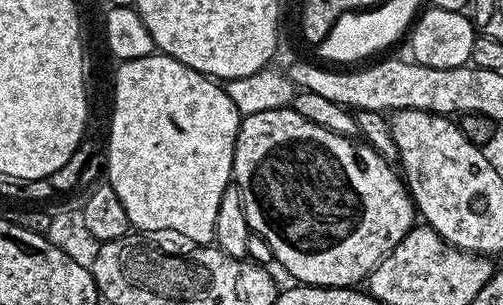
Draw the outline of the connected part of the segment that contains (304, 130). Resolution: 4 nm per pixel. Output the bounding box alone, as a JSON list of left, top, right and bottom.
[233,106,417,288]

